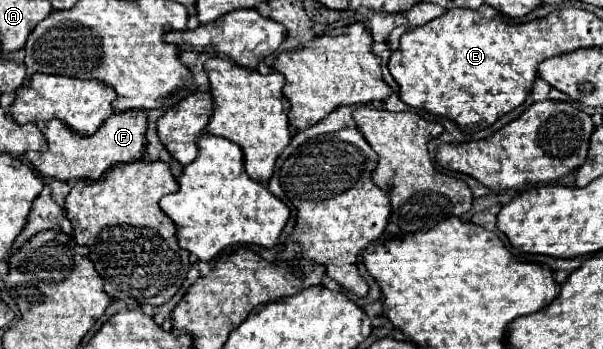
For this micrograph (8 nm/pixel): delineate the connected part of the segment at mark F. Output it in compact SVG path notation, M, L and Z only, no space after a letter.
M126 110L112 114L92 136L80 136L78 132L72 132L66 124L60 120L46 122L46 140L48 150L46 152L26 152L20 156L20 160L30 160L30 164L44 176L70 182L76 178L86 180L100 180L106 170L110 170L116 162L134 162L144 158L146 150L146 114L144 110Z

